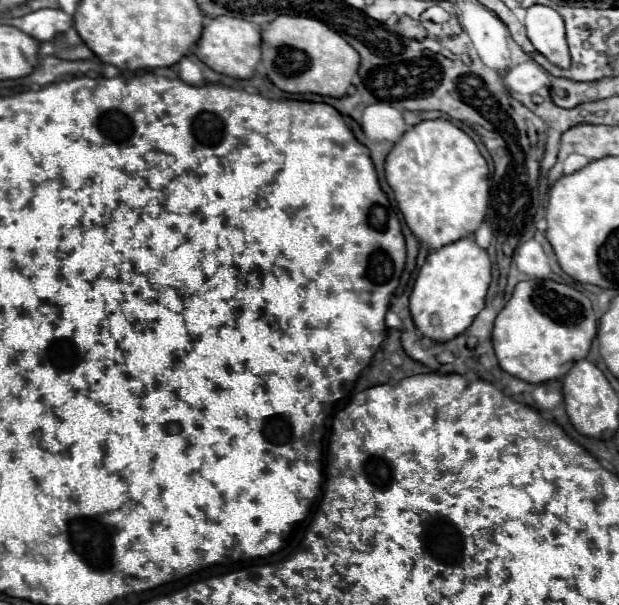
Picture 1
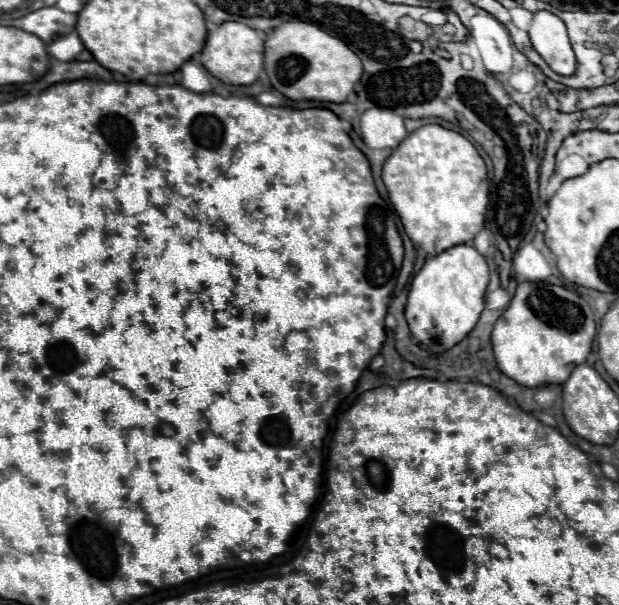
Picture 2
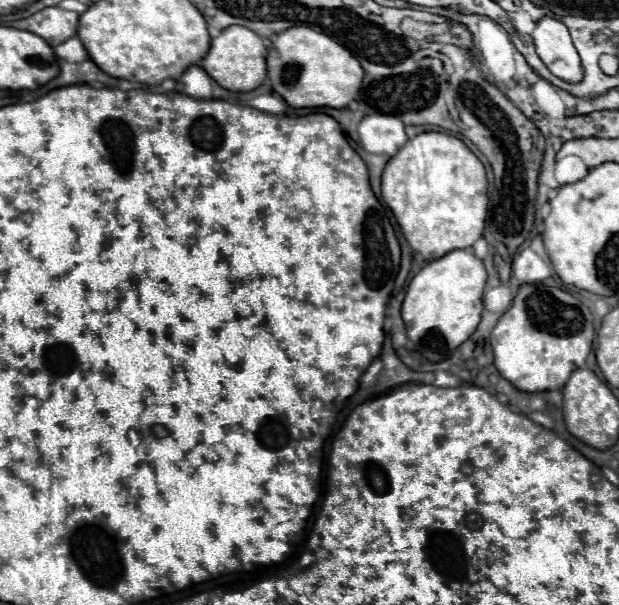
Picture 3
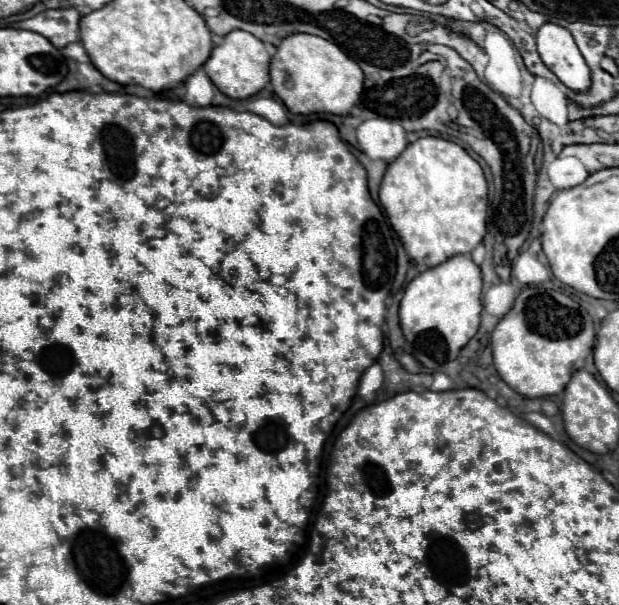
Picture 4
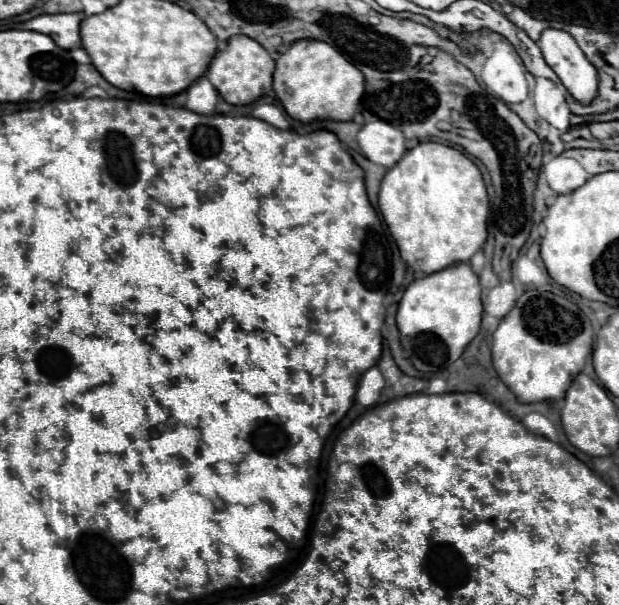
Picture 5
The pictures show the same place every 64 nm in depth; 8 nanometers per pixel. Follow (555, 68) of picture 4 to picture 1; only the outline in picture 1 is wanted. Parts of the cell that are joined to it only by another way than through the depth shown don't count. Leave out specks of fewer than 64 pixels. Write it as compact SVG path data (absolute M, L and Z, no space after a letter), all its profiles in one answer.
M534 4L526 8L526 32L534 48L540 54L544 54L550 62L558 64L560 68L570 66L564 20L554 8L542 4Z

